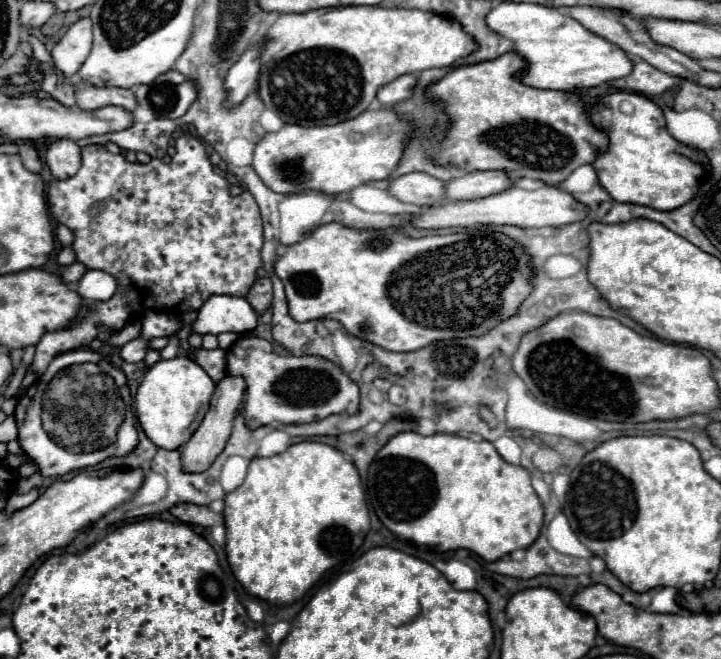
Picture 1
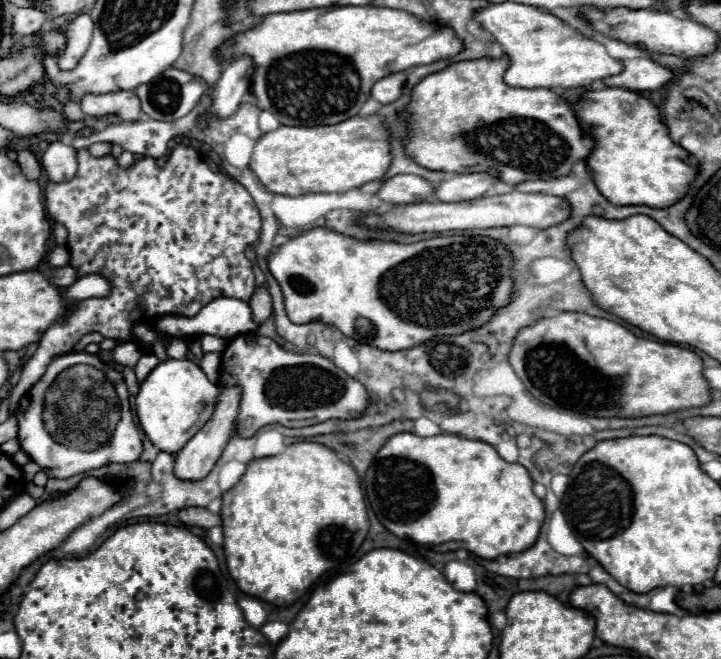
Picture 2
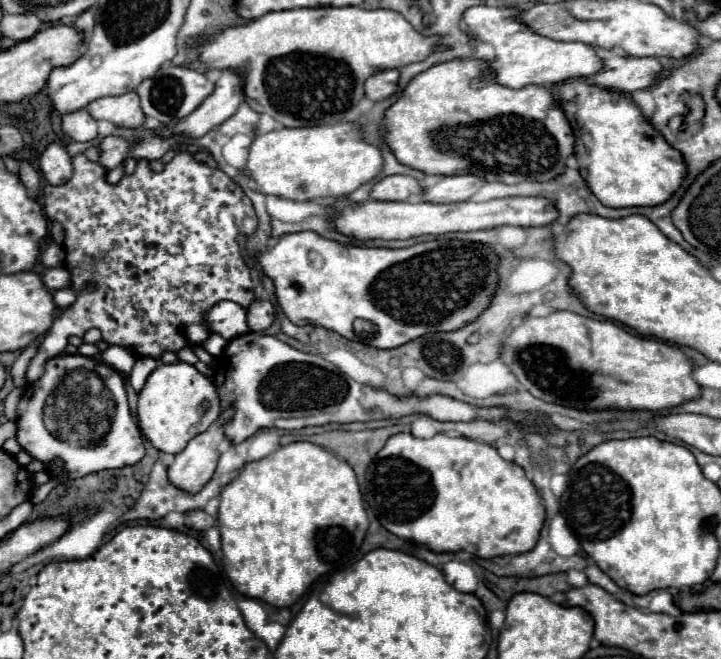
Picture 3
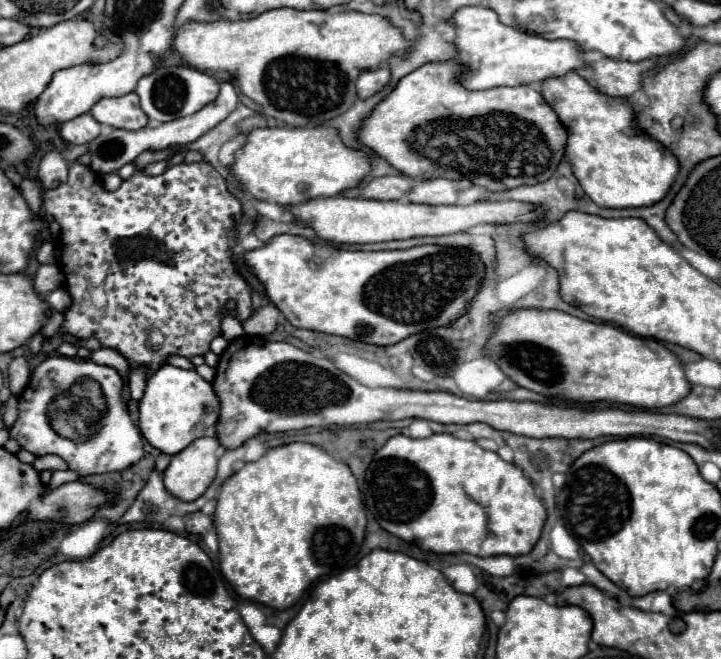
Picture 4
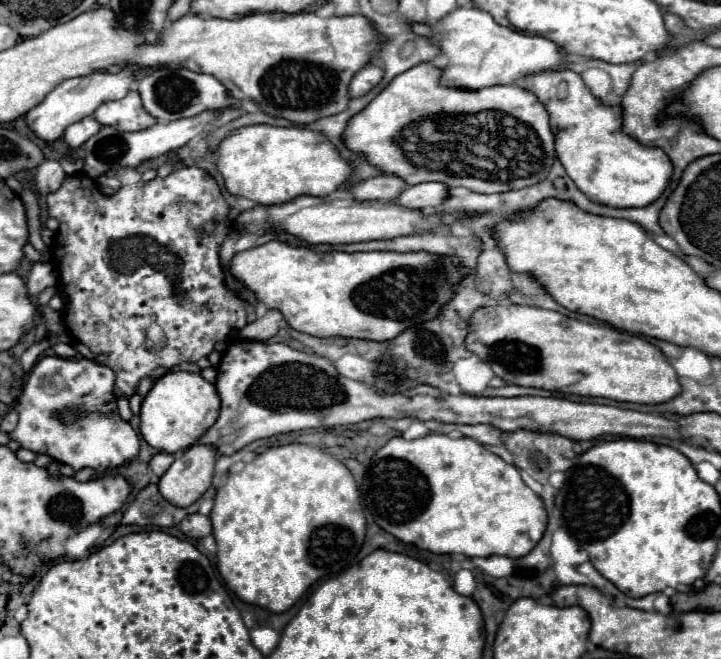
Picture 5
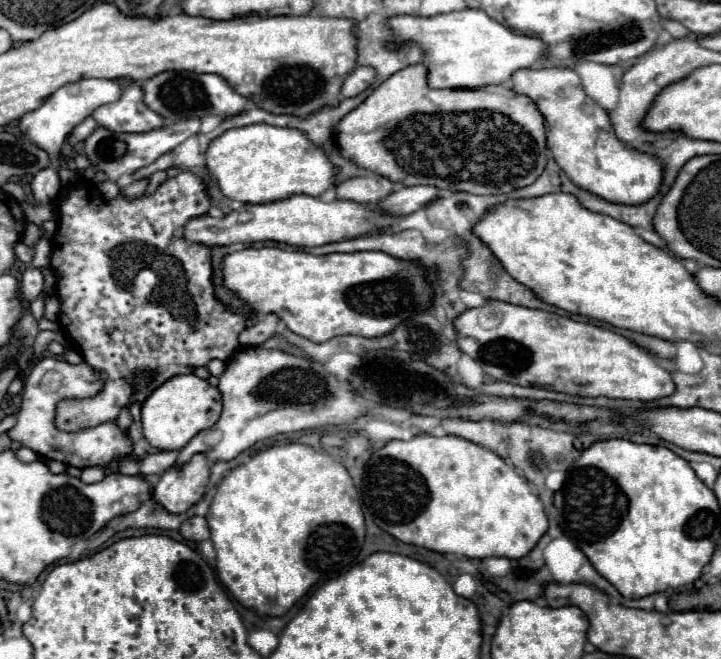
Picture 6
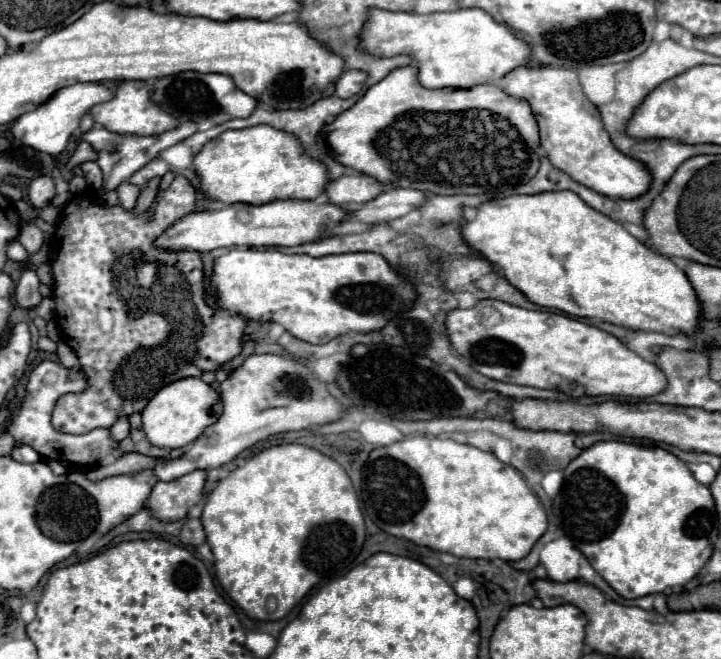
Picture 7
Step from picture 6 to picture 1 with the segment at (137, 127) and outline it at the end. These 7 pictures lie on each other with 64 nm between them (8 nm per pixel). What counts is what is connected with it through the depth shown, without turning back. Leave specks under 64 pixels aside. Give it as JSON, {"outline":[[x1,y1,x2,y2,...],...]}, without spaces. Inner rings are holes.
{"outline":[[80,82,76,88,76,102,82,110,98,110,104,106,120,106,134,112,138,100,132,90,124,88,92,88,92,84]]}

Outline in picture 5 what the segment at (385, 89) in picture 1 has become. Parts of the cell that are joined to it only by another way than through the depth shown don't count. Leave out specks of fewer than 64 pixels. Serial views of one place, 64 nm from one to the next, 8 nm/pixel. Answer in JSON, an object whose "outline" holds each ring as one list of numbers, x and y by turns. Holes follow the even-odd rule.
{"outline":[[368,64,362,70,358,70,348,86,348,96,350,98,358,98,364,96,366,92,370,92,382,78,382,68,378,68,376,64]]}

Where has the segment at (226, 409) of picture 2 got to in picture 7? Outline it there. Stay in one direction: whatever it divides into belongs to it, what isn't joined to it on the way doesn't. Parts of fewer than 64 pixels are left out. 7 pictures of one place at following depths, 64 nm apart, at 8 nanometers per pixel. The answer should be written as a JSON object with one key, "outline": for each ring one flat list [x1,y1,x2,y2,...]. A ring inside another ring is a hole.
{"outline":[[194,470,188,476,172,482,158,482,146,500,146,508,160,522,182,520,186,518,188,510,200,502,204,480,206,472]]}

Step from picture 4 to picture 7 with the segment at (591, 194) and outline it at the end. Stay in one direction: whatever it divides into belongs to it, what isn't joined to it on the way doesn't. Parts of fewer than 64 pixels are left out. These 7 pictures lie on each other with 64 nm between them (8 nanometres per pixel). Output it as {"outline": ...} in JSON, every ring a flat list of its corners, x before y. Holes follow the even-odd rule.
{"outline":[[518,66,494,82,506,94,530,104,540,128,540,148,552,166,566,172,572,180,610,198,636,198,650,186,648,170,630,156,618,152,600,122,598,108,586,100,578,76,568,68]]}

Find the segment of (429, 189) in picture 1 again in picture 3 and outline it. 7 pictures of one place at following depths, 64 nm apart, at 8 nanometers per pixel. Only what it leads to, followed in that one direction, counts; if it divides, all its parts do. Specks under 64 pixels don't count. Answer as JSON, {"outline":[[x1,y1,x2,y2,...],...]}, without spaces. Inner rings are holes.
{"outline":[[386,176,378,180,372,190,372,200,408,200,422,192,422,186,412,176]]}

